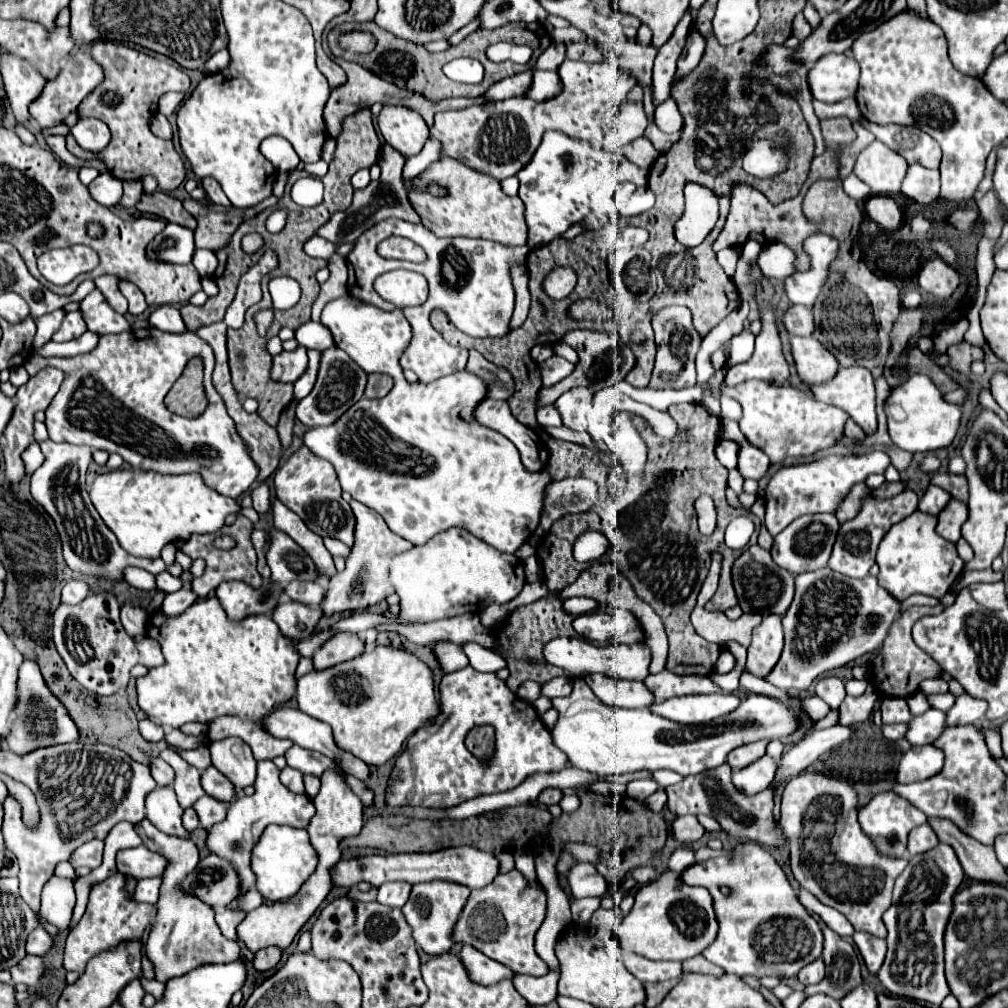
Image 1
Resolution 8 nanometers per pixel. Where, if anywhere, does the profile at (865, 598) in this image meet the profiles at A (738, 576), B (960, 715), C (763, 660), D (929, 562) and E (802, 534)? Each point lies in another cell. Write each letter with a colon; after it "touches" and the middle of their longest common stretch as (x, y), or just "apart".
A: touches (792, 598)
B: apart
C: touches (782, 646)
D: touches (886, 590)
E: touches (811, 570)

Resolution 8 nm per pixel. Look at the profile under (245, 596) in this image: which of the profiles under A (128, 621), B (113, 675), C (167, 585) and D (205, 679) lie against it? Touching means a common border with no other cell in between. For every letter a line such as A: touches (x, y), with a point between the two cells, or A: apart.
A: apart
B: apart
C: apart
D: touches (238, 620)

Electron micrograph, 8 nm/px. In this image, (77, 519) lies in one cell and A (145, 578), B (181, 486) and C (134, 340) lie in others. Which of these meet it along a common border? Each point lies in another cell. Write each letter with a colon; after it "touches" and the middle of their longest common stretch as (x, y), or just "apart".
A: touches (141, 568)
B: touches (113, 532)
C: touches (70, 443)

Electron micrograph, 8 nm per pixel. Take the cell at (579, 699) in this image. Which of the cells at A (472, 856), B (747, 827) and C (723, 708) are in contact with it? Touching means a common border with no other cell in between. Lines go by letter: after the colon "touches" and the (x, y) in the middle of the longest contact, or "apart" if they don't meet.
A: apart
B: touches (705, 770)
C: touches (692, 724)

